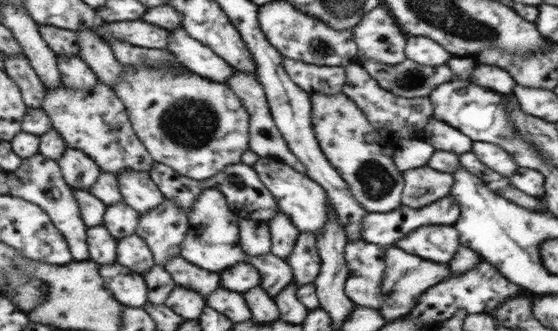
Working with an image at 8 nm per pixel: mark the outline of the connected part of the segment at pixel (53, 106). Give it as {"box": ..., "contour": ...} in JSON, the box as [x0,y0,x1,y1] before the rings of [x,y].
{"box":[41,79,154,176],"contour":[[[96,79],[95,85],[87,91],[64,85],[46,88],[41,105],[67,146],[80,149],[92,158],[102,173],[117,176],[128,169],[149,172],[154,160],[134,132],[127,106],[116,91],[102,81]]]}

